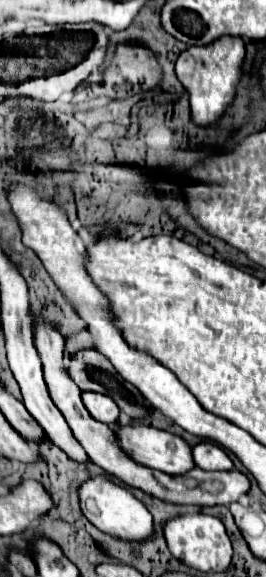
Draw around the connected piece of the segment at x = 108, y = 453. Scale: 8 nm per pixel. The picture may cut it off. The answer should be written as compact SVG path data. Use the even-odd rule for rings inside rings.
M32 316L32 332L34 332L34 346L40 354L42 364L44 364L44 380L48 384L48 392L50 392L54 404L64 414L66 422L70 424L70 428L74 432L74 438L82 444L82 448L86 450L86 454L90 456L90 460L94 464L104 468L108 474L118 476L128 486L140 488L140 490L144 490L152 496L158 496L158 498L162 498L166 502L174 502L174 504L196 504L196 506L224 504L224 506L228 506L228 504L232 504L232 502L236 502L236 500L240 500L242 496L248 494L250 480L248 480L246 474L242 474L236 468L228 470L228 472L208 472L208 470L202 470L202 468L194 468L186 476L170 476L170 474L162 474L160 470L148 468L148 466L132 460L130 454L126 450L122 450L122 446L118 442L118 436L110 428L110 424L94 420L90 416L90 412L84 408L84 404L80 400L82 390L64 372L64 362L62 362L64 338L58 334L54 324Z

